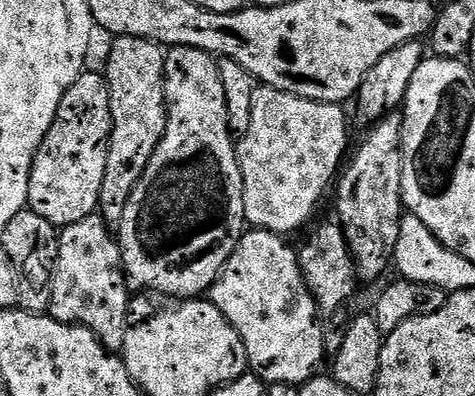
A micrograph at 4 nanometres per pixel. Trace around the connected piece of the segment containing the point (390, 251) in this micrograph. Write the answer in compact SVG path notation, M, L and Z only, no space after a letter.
M394 111L381 118L368 130L357 151L344 166L335 185L336 220L345 232L358 278L362 282L377 281L394 264L395 247L399 243L399 227L403 216L403 127L402 114Z

